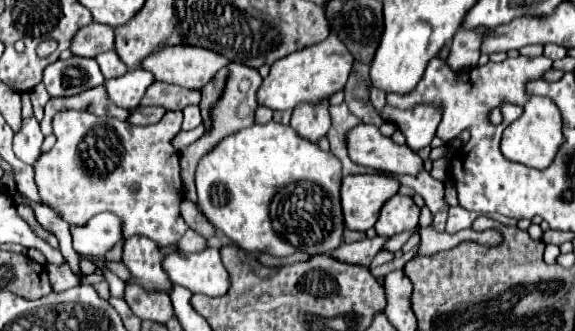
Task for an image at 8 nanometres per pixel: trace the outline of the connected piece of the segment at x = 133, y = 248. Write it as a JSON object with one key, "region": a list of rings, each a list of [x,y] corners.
{"region":[[[132,236],[124,240],[124,258],[122,262],[128,266],[132,272],[134,284],[142,284],[142,288],[156,288],[170,292],[172,284],[166,278],[166,272],[162,270],[162,252],[150,238],[142,236]]]}

